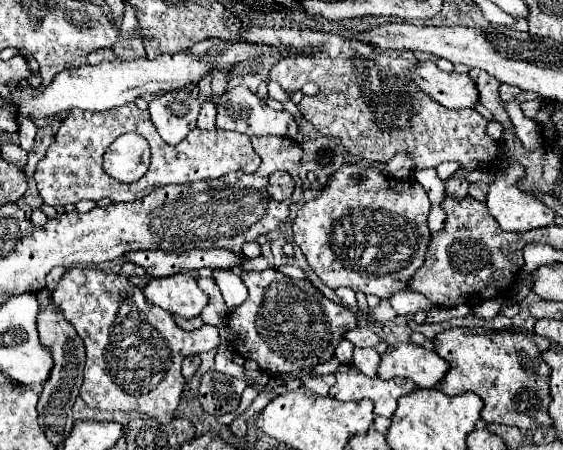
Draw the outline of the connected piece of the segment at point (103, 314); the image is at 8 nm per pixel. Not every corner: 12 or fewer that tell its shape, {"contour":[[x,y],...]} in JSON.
{"contour":[[72,267],[52,297],[86,347],[88,407],[170,423],[182,331],[128,277]]}

